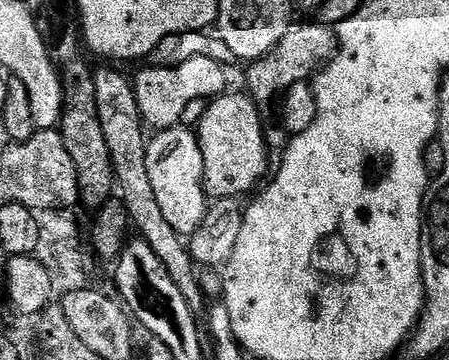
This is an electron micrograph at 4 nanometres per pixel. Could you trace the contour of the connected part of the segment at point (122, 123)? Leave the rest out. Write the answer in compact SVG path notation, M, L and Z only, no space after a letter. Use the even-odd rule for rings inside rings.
M103 65L100 71L94 72L95 79L95 112L99 118L101 125L101 133L105 137L105 145L107 152L111 154L111 170L113 172L114 182L117 184L117 191L123 194L122 206L125 208L126 214L135 222L138 234L153 249L153 253L163 262L164 269L169 273L169 277L175 283L177 289L189 301L195 301L199 295L199 285L195 281L196 264L191 258L190 250L185 246L184 236L178 235L173 229L173 225L169 225L169 221L165 221L159 206L152 196L152 186L149 185L149 173L145 169L145 157L147 149L145 146L145 126L142 122L142 113L140 111L141 99L137 94L136 88L131 88L131 83L119 71L114 71L114 66Z

